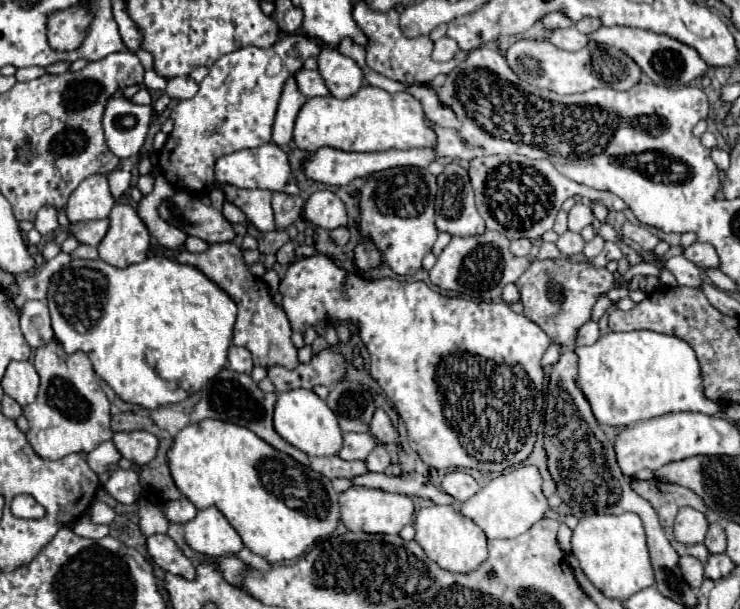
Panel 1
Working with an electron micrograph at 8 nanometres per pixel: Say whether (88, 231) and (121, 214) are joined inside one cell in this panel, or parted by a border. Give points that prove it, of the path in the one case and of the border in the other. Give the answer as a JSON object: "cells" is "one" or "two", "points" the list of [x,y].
{"cells":"two","points":[[97,247],[99,245],[99,242],[101,242],[102,237],[105,236],[107,230],[109,229],[108,219]]}

